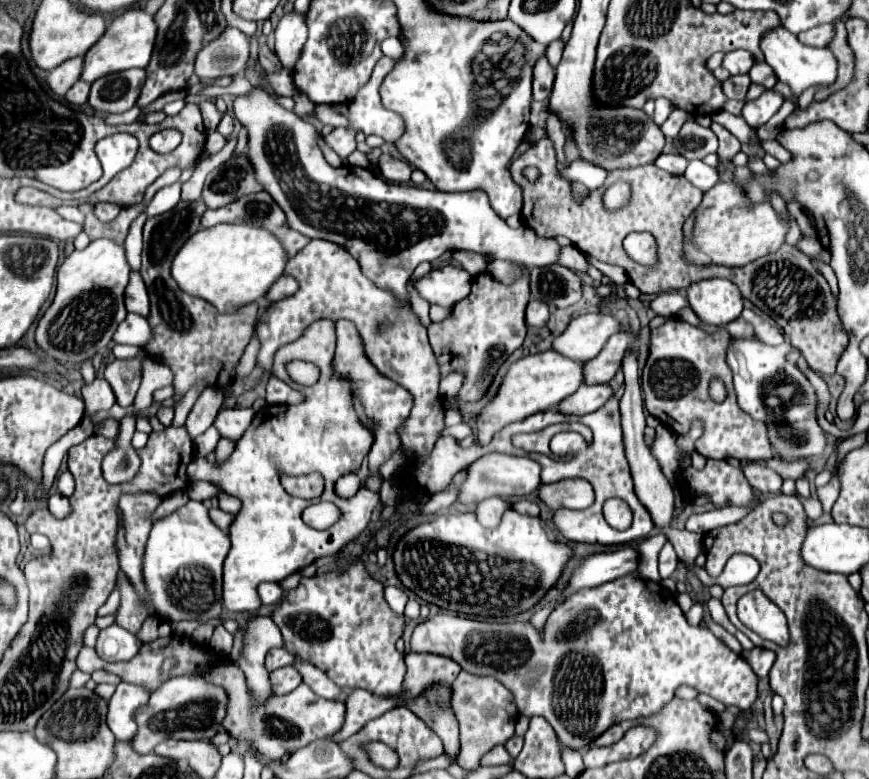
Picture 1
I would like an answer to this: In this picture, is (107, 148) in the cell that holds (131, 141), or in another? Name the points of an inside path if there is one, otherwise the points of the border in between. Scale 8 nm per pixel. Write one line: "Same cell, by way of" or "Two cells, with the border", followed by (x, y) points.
Same cell, by way of (121, 145), (114, 151)

